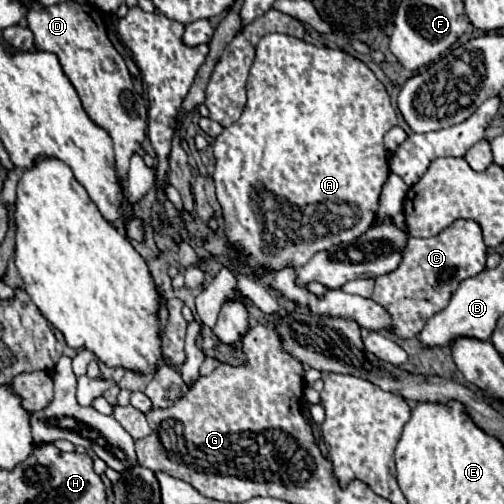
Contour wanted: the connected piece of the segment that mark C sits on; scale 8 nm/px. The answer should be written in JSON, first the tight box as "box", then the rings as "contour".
{"box":[370,220,488,338],"contour":[[[454,220],[448,228],[432,238],[410,236],[402,250],[400,266],[376,278],[370,300],[380,304],[390,314],[390,332],[396,338],[414,338],[430,316],[446,308],[460,282],[486,268],[486,256],[488,246],[484,244],[480,224],[474,220]]]}

